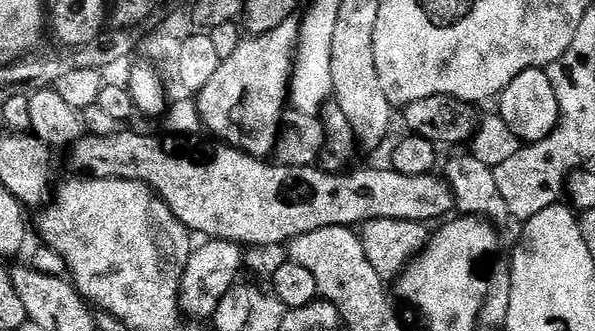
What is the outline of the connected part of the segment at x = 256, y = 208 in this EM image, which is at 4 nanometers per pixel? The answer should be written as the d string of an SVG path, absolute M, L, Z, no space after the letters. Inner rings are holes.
M117 130L112 134L105 136L91 136L85 134L71 145L72 151L72 168L73 173L87 174L89 177L98 180L137 180L145 184L147 188L151 188L161 200L168 203L170 209L175 216L179 218L189 233L195 234L200 238L215 238L217 240L229 240L241 246L249 246L253 249L260 249L271 244L287 245L294 238L298 238L302 234L310 234L314 230L322 230L323 228L352 228L353 226L363 226L372 220L419 220L421 222L440 222L445 219L455 209L456 199L452 193L452 187L448 185L447 179L440 174L398 174L392 171L391 167L384 168L360 168L357 172L353 170L345 171L343 174L339 172L325 172L319 166L289 166L279 162L269 162L267 159L250 156L245 152L239 152L238 149L230 147L228 144L219 142L208 142L205 148L192 148L189 152L168 152L168 148L156 136L143 136L140 132L123 132Z

